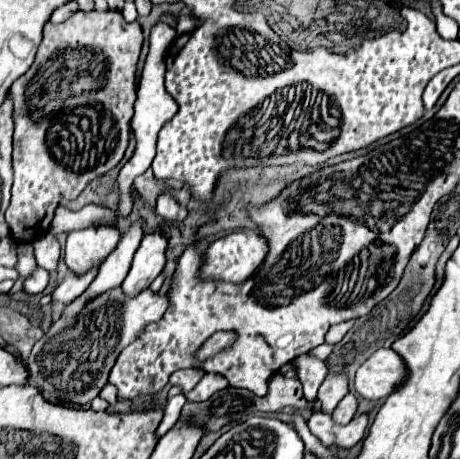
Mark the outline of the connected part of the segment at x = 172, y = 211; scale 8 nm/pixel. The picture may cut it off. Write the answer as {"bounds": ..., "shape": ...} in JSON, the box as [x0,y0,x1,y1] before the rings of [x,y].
{"bounds":[156,193,188,221],"shape":[[[162,193],[162,195],[158,197],[158,201],[156,201],[156,211],[158,215],[168,221],[178,220],[176,217],[184,217],[185,219],[188,214],[186,208],[178,205],[178,203],[174,201],[174,197],[168,195],[168,193]]]}

